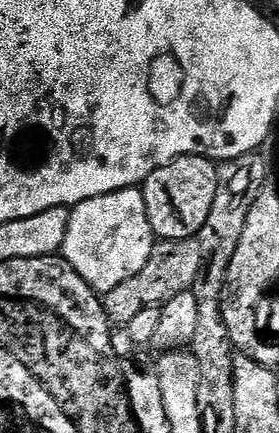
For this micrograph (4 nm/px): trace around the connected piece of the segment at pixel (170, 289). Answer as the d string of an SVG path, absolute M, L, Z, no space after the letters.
M198 238L156 242L151 259L144 265L143 271L102 296L102 305L110 324L127 327L143 309L162 306L173 297L191 291L203 268L202 247Z

